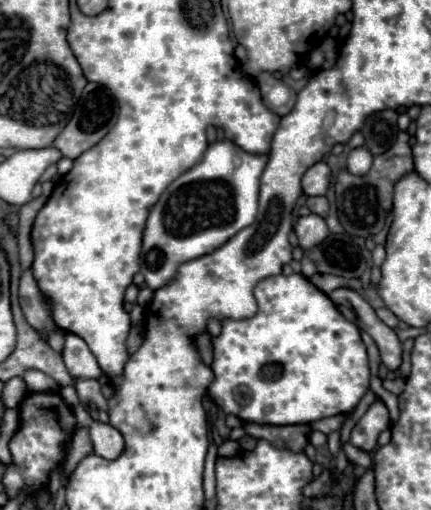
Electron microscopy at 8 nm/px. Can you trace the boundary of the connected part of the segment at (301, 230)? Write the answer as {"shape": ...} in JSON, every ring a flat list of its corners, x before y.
{"shape":[[309,214,309,216,299,218,299,222,295,224,295,234,299,238,299,246,307,252,329,236,329,228,321,216]]}

